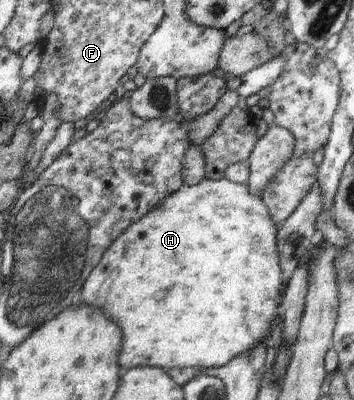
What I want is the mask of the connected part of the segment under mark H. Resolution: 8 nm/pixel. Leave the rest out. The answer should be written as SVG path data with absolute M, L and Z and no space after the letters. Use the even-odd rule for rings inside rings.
M226 179L182 185L113 240L87 276L81 303L109 314L121 326L123 346L117 364L123 371L137 367L157 367L165 372L174 368L220 368L268 340L267 334L279 322L283 295L277 232L262 199L253 196L246 185ZM153 296L177 304L153 304Z

